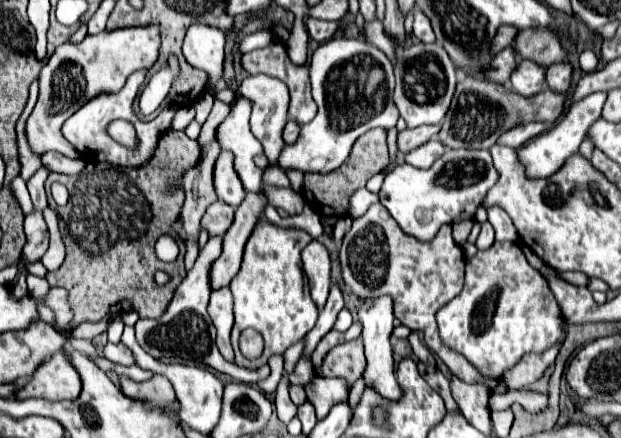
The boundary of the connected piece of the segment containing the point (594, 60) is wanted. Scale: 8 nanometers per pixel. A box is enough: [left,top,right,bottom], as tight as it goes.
[579,50,599,72]

